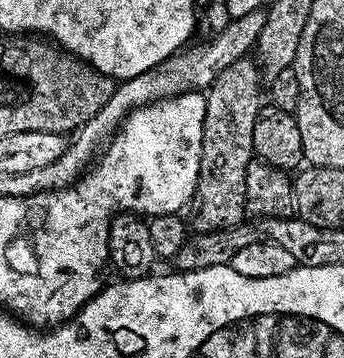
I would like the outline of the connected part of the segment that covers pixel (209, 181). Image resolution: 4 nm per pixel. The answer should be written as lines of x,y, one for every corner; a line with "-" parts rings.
252,58
226,66
206,90
206,114
202,126
202,154
198,182
190,205
193,233
217,232
246,219
246,170
254,158
254,122
262,107
260,69

